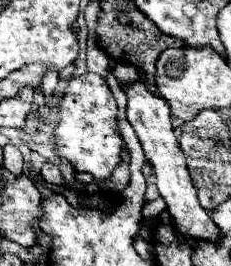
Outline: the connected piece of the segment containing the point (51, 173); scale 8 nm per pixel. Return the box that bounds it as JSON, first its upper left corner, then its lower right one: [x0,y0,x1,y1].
[40,163,62,185]

